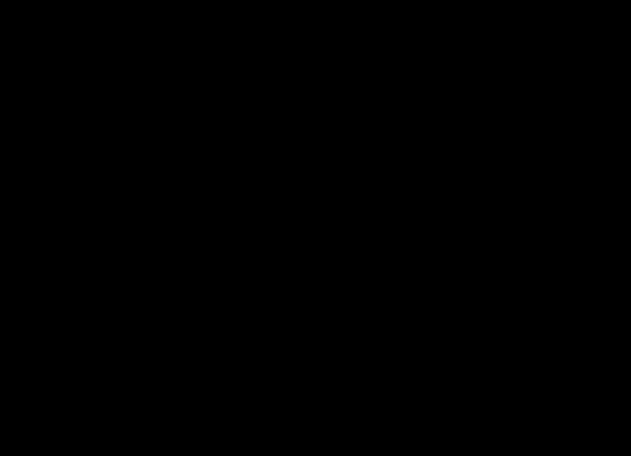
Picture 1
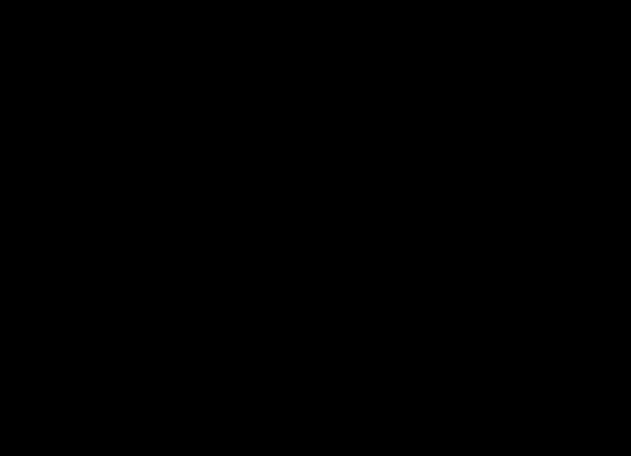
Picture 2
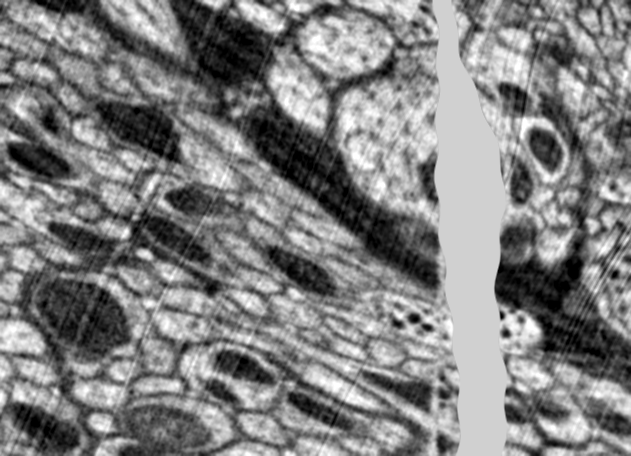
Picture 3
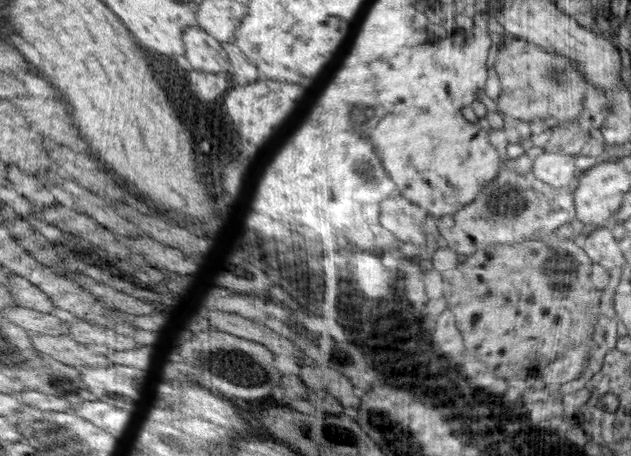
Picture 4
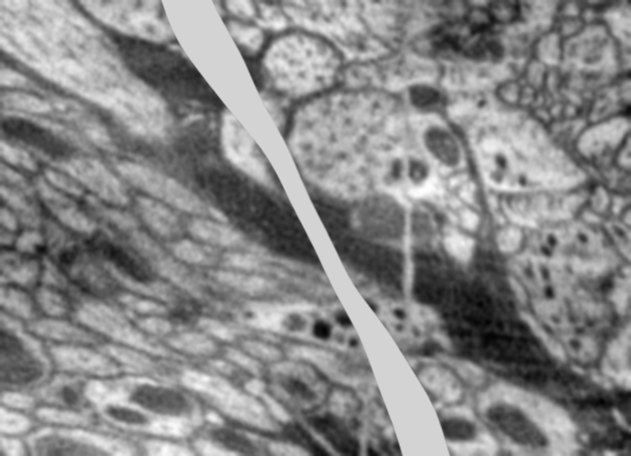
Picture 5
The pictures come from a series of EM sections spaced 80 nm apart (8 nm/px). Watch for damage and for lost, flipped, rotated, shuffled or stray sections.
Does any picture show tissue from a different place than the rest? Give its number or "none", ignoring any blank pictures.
none

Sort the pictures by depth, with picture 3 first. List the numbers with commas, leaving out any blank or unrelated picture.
3, 5, 4

